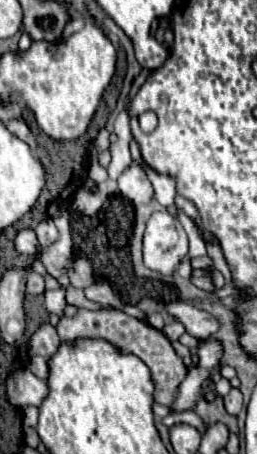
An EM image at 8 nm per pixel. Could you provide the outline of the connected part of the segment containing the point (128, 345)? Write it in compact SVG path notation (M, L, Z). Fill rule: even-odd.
M79 308L77 314L73 318L61 316L59 324L57 324L57 334L61 340L75 340L75 338L105 338L111 344L115 344L117 348L121 348L123 352L131 352L135 356L139 356L151 370L153 380L155 380L155 402L157 396L163 394L173 398L173 390L177 390L177 386L181 384L181 380L187 374L187 368L183 364L183 360L175 354L171 342L163 336L163 332L159 332L157 328L149 326L143 320L137 320L133 316L127 316L125 312L119 312L115 308L103 308L103 310L87 310L87 308Z

